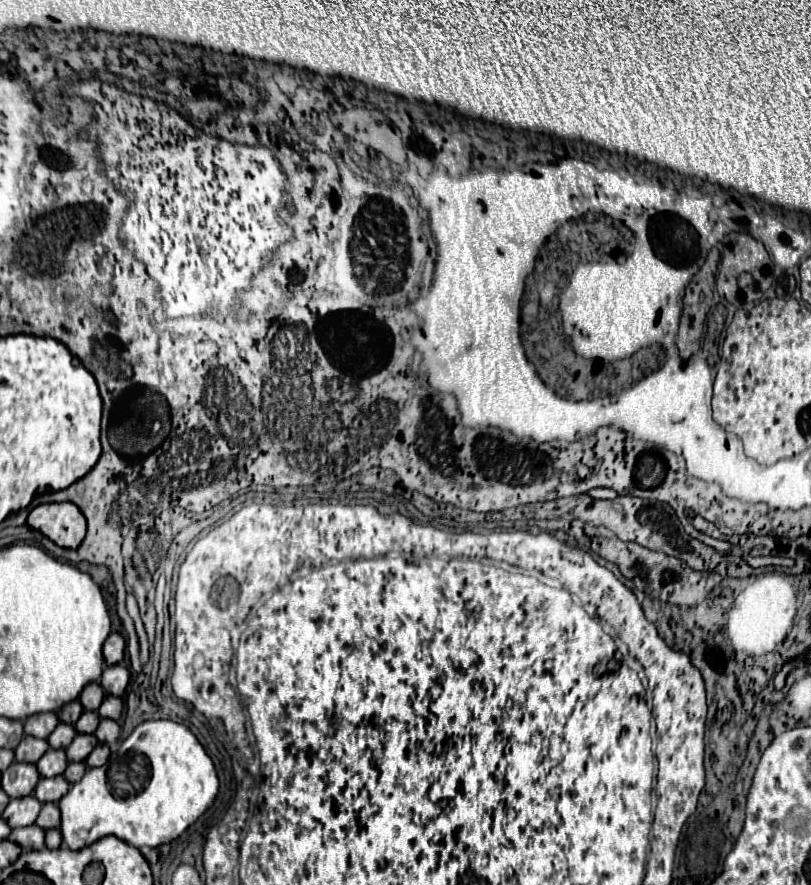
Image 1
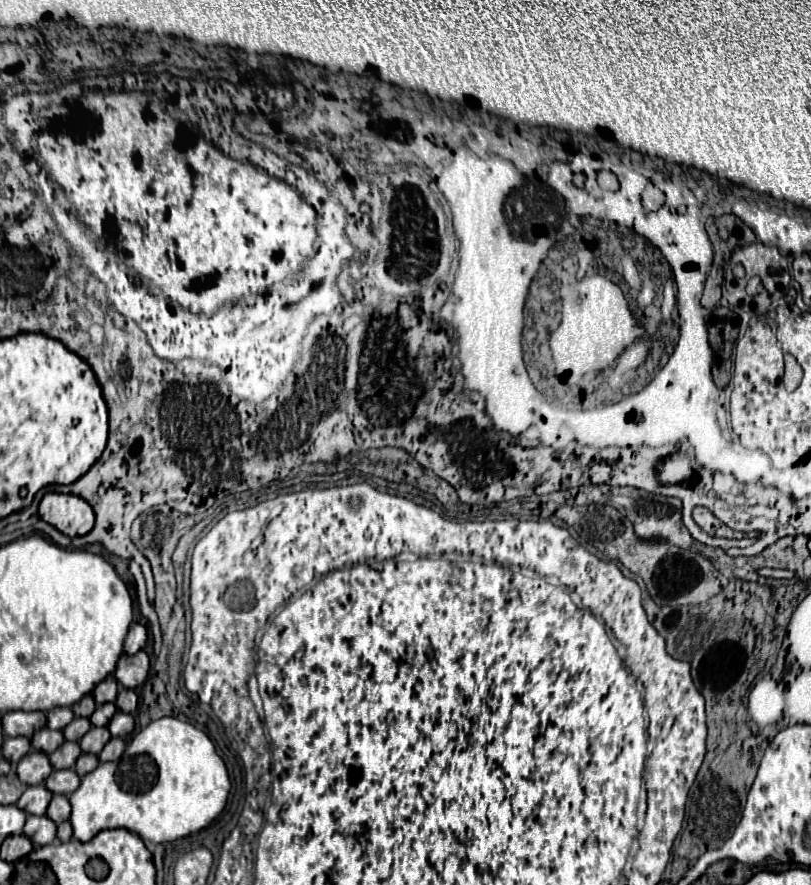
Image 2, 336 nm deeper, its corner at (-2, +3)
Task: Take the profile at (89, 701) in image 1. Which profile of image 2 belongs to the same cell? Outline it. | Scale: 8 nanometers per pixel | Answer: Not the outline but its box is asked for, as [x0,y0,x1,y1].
[93,675,119,705]

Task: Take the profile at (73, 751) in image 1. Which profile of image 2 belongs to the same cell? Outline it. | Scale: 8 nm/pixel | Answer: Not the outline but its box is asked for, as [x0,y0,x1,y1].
[79,727,111,753]

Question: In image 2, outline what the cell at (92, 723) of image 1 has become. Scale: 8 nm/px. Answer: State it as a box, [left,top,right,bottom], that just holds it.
[89,703,117,727]

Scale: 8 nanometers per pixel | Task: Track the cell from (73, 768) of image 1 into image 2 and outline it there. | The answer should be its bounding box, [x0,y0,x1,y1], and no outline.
[75,753,99,777]

